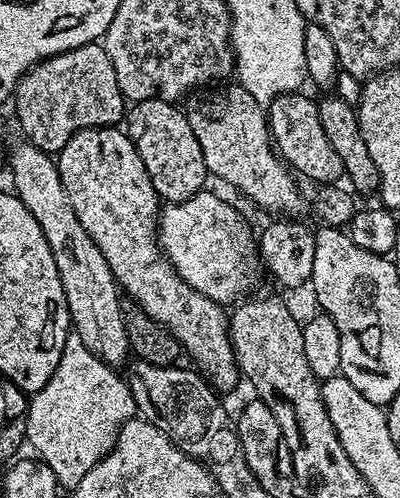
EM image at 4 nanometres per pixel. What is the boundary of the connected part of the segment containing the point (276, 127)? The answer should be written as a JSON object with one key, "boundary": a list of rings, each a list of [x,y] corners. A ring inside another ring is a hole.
{"boundary":[[[300,90],[287,92],[267,105],[266,115],[271,139],[280,160],[293,173],[301,172],[306,179],[317,180],[317,185],[332,186],[339,181],[336,179],[344,176],[342,158],[338,158],[334,146],[330,146],[330,141],[326,139],[326,130],[322,130],[322,118],[318,118],[319,103],[303,96],[304,94]]]}

